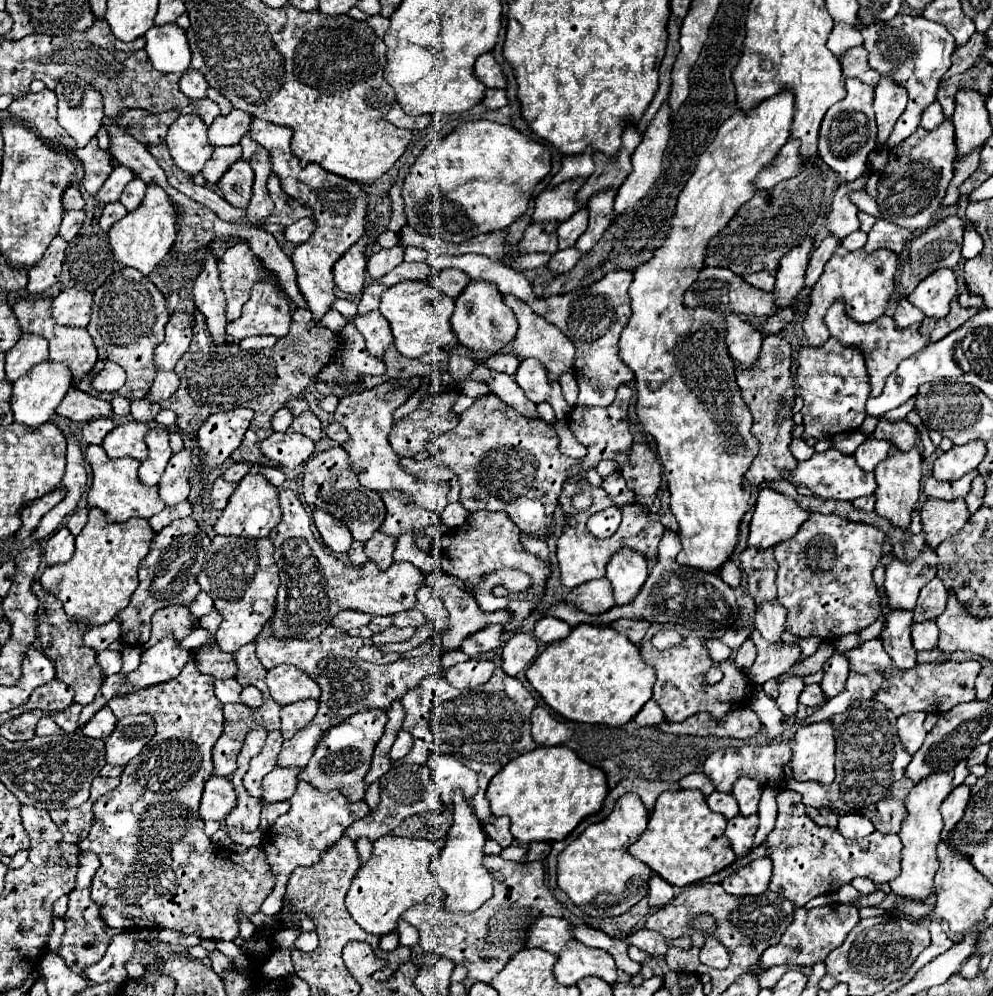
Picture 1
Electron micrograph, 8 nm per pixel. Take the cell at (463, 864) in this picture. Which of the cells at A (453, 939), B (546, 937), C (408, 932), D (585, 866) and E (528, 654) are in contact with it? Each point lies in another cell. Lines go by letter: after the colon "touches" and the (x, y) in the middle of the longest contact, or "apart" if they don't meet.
A: touches (483, 902)
B: apart
C: apart
D: apart
E: apart

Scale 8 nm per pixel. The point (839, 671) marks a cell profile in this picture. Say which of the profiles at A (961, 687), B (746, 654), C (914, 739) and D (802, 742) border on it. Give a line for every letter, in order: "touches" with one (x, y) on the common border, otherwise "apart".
A: touches (845, 680)
B: apart
C: apart
D: apart

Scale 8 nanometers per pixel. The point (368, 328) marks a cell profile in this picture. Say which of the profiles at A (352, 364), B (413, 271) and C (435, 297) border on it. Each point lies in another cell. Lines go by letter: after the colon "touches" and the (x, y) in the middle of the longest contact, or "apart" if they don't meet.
A: touches (364, 341)
B: apart
C: touches (388, 325)

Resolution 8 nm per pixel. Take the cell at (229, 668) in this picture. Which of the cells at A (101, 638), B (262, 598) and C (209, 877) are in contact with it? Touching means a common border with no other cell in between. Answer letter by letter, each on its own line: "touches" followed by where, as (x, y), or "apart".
A: apart
B: touches (220, 648)
C: touches (199, 670)

